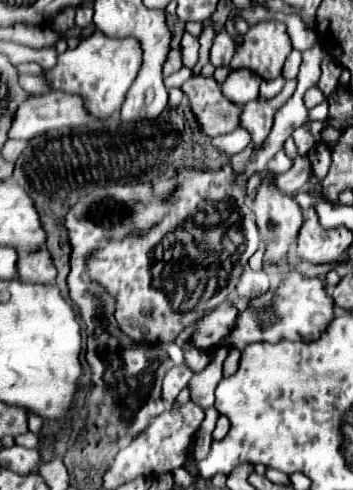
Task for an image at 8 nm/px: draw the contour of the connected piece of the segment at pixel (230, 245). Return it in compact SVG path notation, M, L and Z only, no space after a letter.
M320 43L302 53L296 91L284 107L278 109L272 133L264 145L266 149L252 153L244 175L234 175L230 163L218 171L198 171L194 177L176 185L170 213L148 235L110 241L96 251L96 259L88 263L88 277L102 283L108 293L116 297L116 321L124 333L134 339L146 337L150 343L160 341L166 345L174 341L186 325L198 321L206 309L220 305L226 293L236 289L260 241L254 213L244 203L246 181L252 173L266 171L268 161L282 151L292 131L306 123L308 109L304 105L304 91L320 79L322 57L324 49Z

